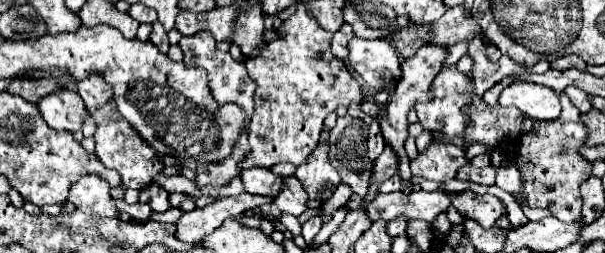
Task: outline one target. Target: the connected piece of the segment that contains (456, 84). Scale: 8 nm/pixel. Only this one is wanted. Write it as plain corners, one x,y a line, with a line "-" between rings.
455,65
443,67
443,71
437,75
433,93
435,93
433,101
425,105
415,105
423,129
431,131
433,139
439,143
453,143
457,147
467,147
469,143
465,141
465,127
469,125
469,115
463,113
463,107
471,105
473,99
473,89
469,87
469,75
461,73

